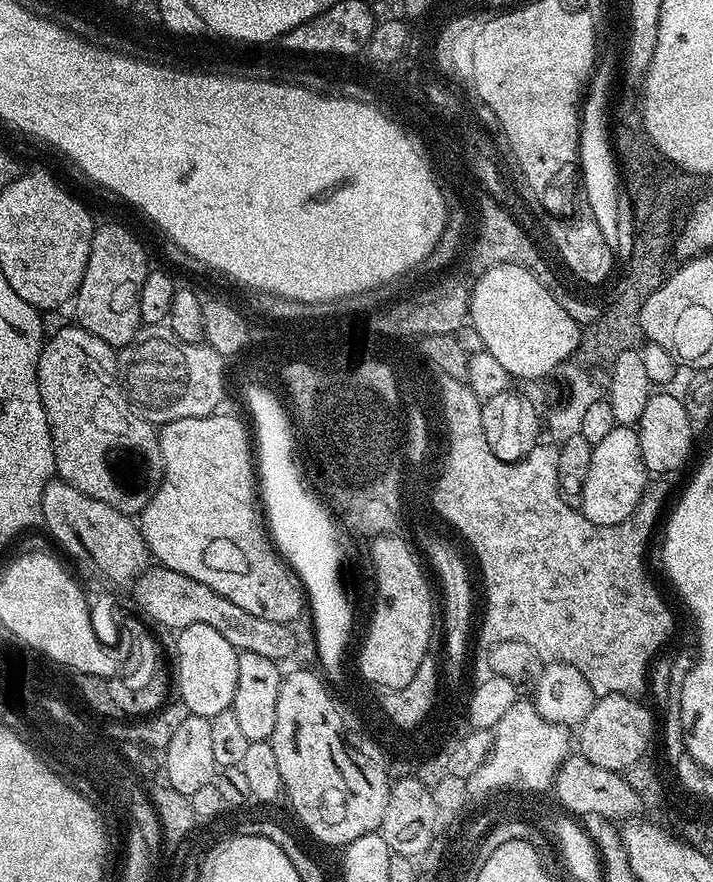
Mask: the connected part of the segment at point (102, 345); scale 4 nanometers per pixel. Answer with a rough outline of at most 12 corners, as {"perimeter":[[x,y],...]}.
{"perimeter":[[85,328],[44,341],[38,390],[59,479],[139,514],[157,429]]}

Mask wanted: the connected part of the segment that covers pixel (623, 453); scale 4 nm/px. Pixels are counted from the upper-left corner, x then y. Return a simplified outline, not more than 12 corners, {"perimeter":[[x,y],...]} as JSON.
{"perimeter":[[635,427],[592,446],[579,509],[629,520],[650,483]]}

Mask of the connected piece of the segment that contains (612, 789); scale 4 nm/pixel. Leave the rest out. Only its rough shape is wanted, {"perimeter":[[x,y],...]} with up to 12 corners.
{"perimeter":[[569,755],[554,796],[576,818],[632,818],[642,797],[614,770]]}

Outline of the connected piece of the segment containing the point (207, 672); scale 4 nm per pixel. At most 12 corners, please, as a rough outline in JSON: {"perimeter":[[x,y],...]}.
{"perimeter":[[214,626],[179,633],[180,700],[194,716],[232,707],[238,653]]}

